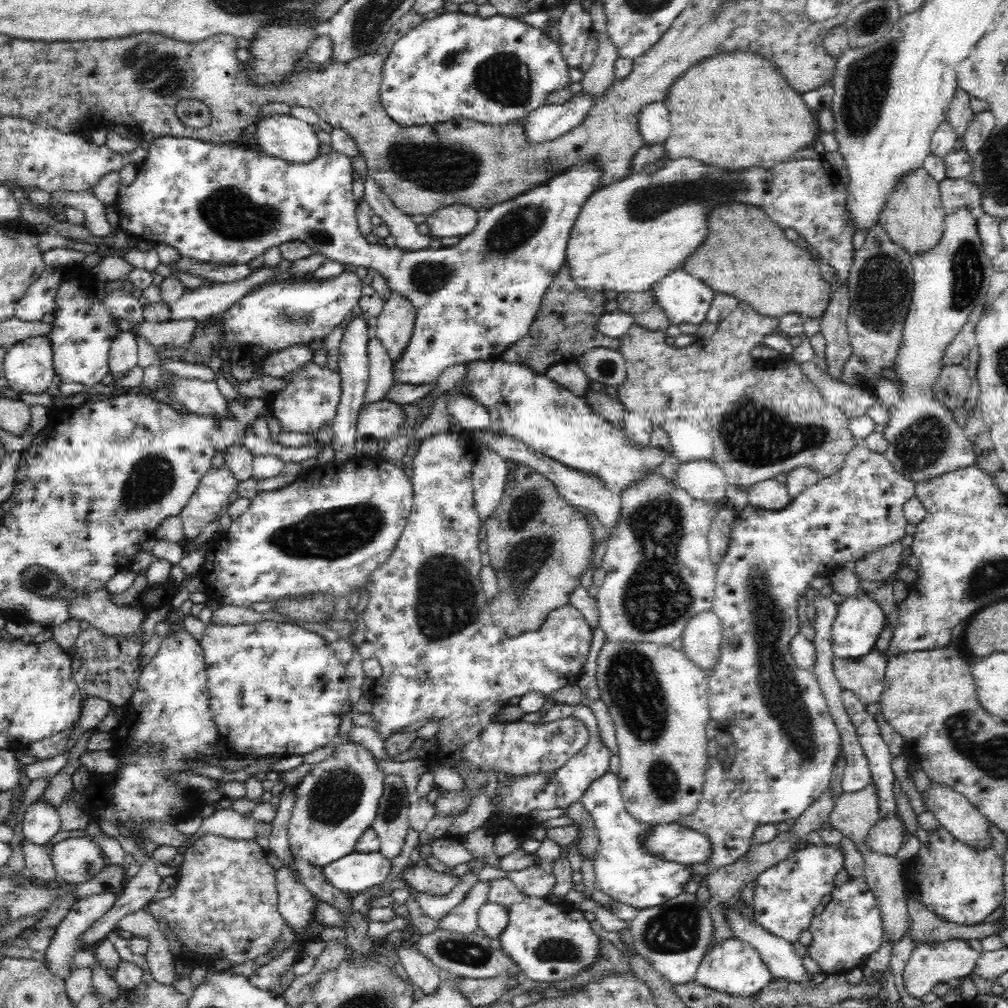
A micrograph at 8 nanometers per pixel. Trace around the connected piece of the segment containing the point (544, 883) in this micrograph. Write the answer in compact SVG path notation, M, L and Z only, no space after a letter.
M538 864L512 872L504 872L494 868L489 870L489 875L494 879L507 877L522 894L541 899L545 899L556 884L555 874L545 872Z

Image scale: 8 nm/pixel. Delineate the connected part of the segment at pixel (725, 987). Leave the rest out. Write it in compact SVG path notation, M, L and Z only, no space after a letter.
M732 937L712 944L697 968L694 982L730 996L748 998L757 995L772 979L759 953L743 940Z

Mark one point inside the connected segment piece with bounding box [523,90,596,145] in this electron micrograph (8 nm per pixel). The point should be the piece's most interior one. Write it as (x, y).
(549, 121)

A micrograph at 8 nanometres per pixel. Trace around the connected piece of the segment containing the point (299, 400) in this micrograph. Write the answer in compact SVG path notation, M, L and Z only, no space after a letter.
M314 361L304 363L298 370L287 374L290 384L271 396L271 414L282 425L283 432L314 434L320 426L333 424L340 396L338 374L328 367L316 366Z

